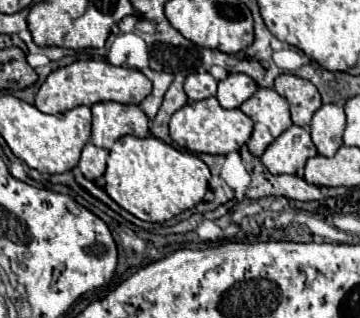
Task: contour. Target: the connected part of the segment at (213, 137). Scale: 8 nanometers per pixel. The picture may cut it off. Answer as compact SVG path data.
M207 97L203 101L187 103L183 109L179 109L169 123L171 139L191 151L191 153L209 153L209 155L225 155L231 151L239 151L241 145L245 145L251 137L253 123L241 109L223 109L215 97Z

